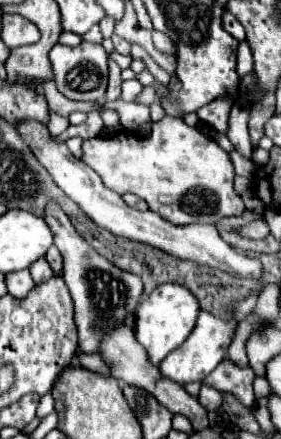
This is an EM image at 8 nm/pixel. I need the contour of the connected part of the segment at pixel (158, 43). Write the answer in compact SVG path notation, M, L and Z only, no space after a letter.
M153 32L153 44L155 44L155 48L157 48L159 52L163 52L163 54L175 54L175 44L173 44L173 40L171 40L167 34L163 34L163 32Z

